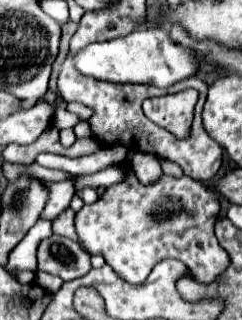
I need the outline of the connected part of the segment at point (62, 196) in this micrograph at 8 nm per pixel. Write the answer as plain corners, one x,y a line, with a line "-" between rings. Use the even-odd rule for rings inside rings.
71,180
45,181
45,185
49,187
49,201
47,201
41,217
53,221
61,211
65,211
69,207
69,203
75,195
75,186

